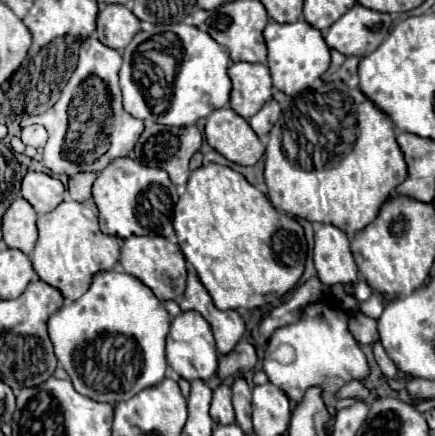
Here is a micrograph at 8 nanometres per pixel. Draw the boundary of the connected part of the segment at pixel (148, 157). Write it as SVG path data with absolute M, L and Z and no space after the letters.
M146 123L146 129L134 147L134 155L136 155L136 161L140 161L142 165L166 169L166 173L170 175L170 181L174 185L184 185L190 175L188 161L200 149L200 145L202 145L202 135L196 125L168 127L168 125L158 125L158 123Z

